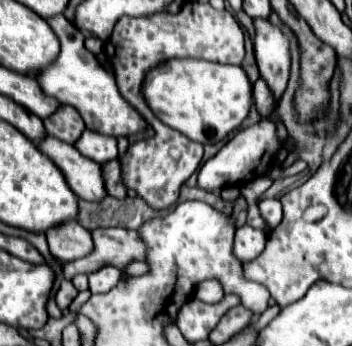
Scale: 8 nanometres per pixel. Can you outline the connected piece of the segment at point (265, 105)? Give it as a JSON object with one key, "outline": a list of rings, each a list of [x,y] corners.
{"outline":[[[258,80],[254,84],[252,94],[254,94],[254,106],[256,106],[260,118],[268,118],[272,114],[272,110],[274,110],[274,96],[270,94],[270,88],[266,86],[266,82]]]}

